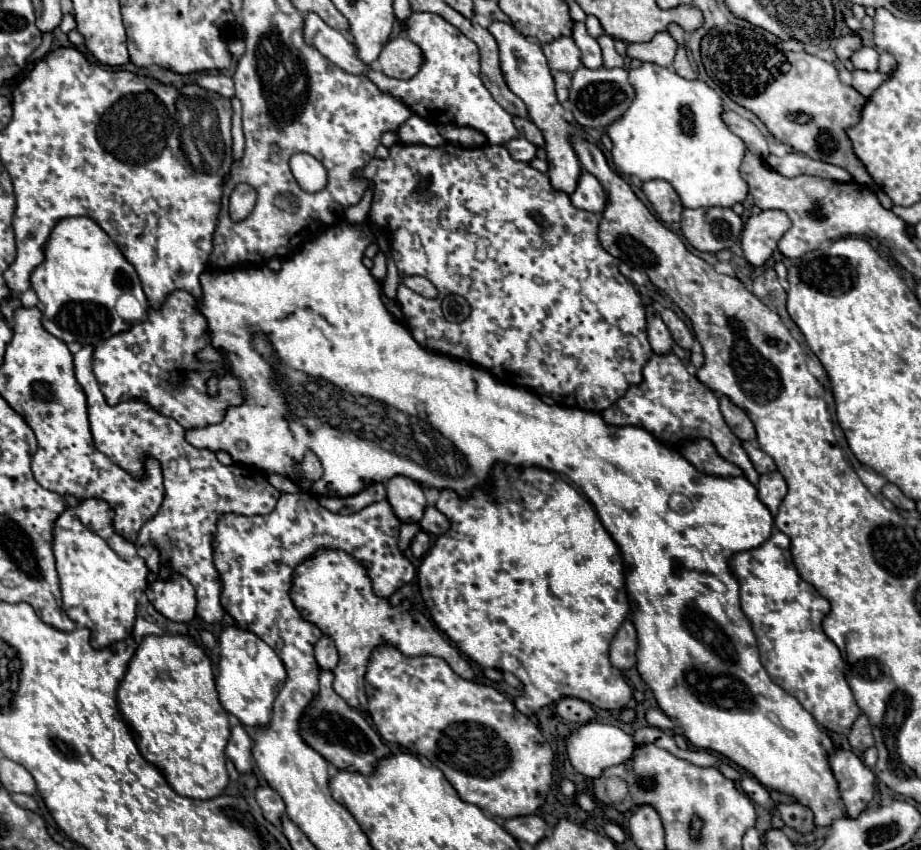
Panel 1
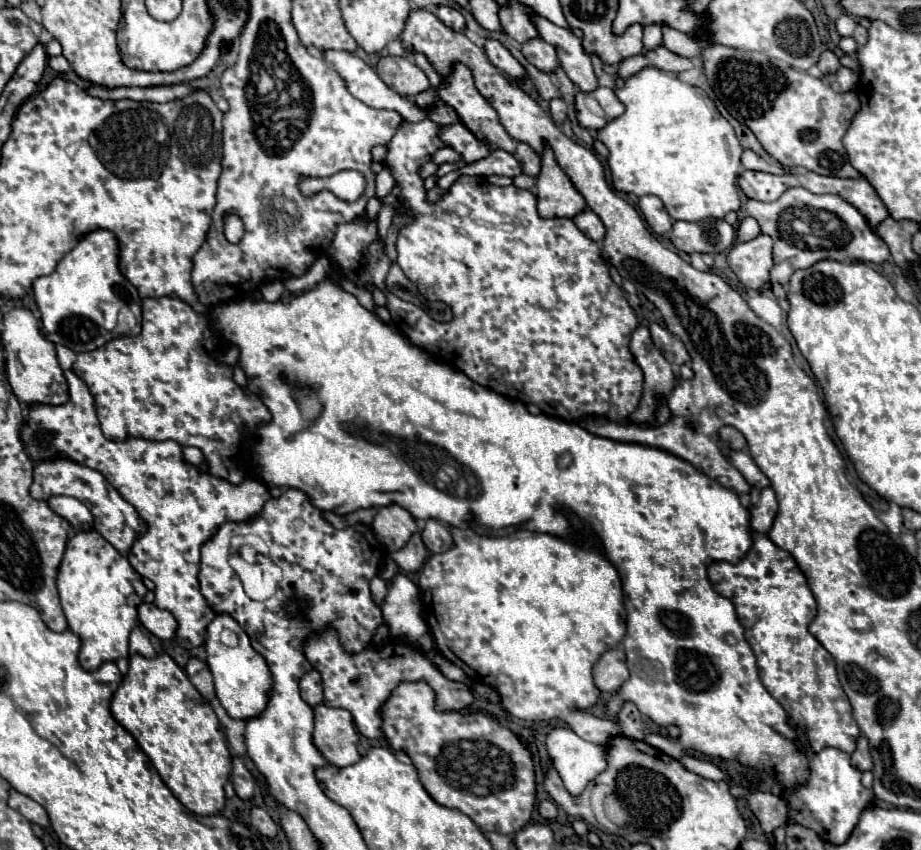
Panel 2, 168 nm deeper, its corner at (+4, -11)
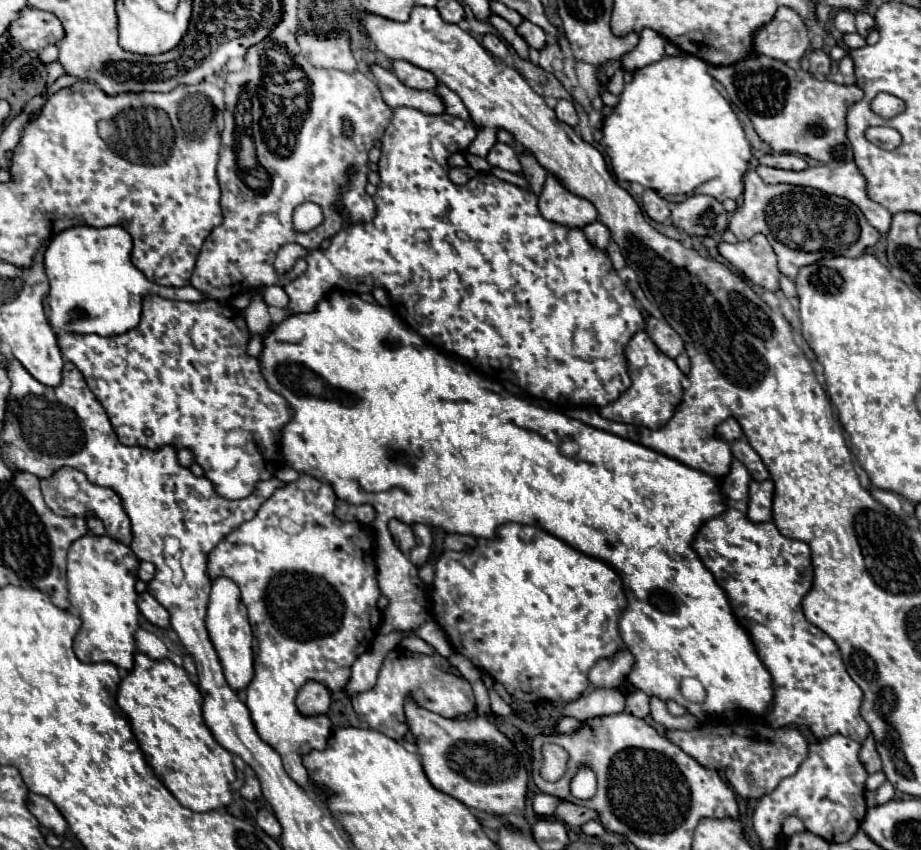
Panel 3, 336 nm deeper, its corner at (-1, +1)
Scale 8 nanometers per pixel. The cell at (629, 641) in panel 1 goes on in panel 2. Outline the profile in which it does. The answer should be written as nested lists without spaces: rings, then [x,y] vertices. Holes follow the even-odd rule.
[[[611,648],[609,652],[605,652],[593,668],[593,678],[595,686],[601,692],[615,692],[629,678],[625,652],[619,648]]]

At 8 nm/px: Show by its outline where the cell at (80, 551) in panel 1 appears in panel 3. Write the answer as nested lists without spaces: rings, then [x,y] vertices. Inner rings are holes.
[[[86,534],[70,546],[66,580],[70,594],[69,611],[82,620],[82,628],[74,638],[74,652],[80,662],[108,662],[130,670],[134,666],[134,632],[138,630],[136,606],[136,570],[138,558],[122,542],[110,536]]]

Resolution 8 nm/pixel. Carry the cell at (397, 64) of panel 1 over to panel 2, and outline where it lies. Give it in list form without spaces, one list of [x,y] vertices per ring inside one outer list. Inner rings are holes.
[[[385,56],[377,64],[379,78],[401,96],[415,96],[429,88],[429,80],[421,68],[417,68],[405,56]]]

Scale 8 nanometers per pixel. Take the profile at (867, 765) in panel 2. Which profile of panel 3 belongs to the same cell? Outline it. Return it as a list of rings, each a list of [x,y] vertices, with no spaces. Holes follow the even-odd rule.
[[[868,734],[868,738],[864,740],[862,744],[862,750],[860,750],[860,760],[866,768],[868,774],[874,774],[874,772],[880,772],[882,770],[882,764],[880,764],[880,756],[876,752],[876,746],[874,746],[874,736]]]

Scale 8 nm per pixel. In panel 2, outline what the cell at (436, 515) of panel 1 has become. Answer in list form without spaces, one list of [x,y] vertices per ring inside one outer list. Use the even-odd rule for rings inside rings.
[[[429,518],[425,522],[425,528],[421,530],[421,538],[425,540],[425,546],[429,548],[429,552],[433,552],[433,554],[447,552],[453,546],[453,538],[451,538],[447,526],[433,518]]]

